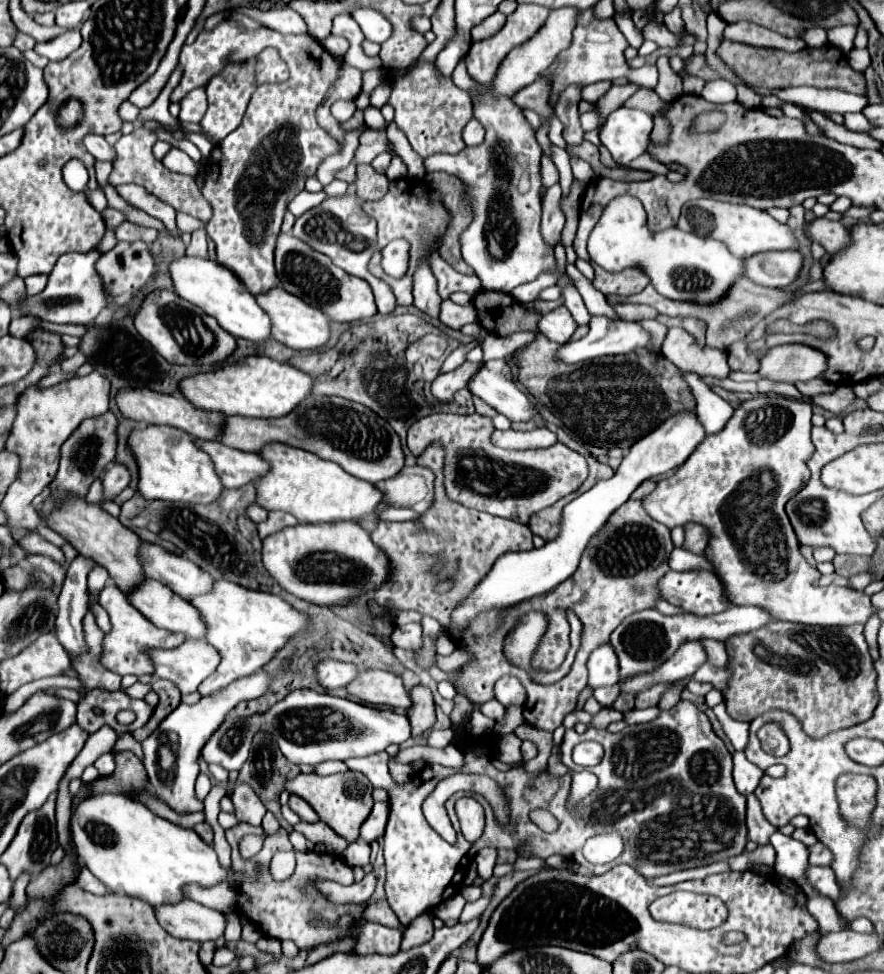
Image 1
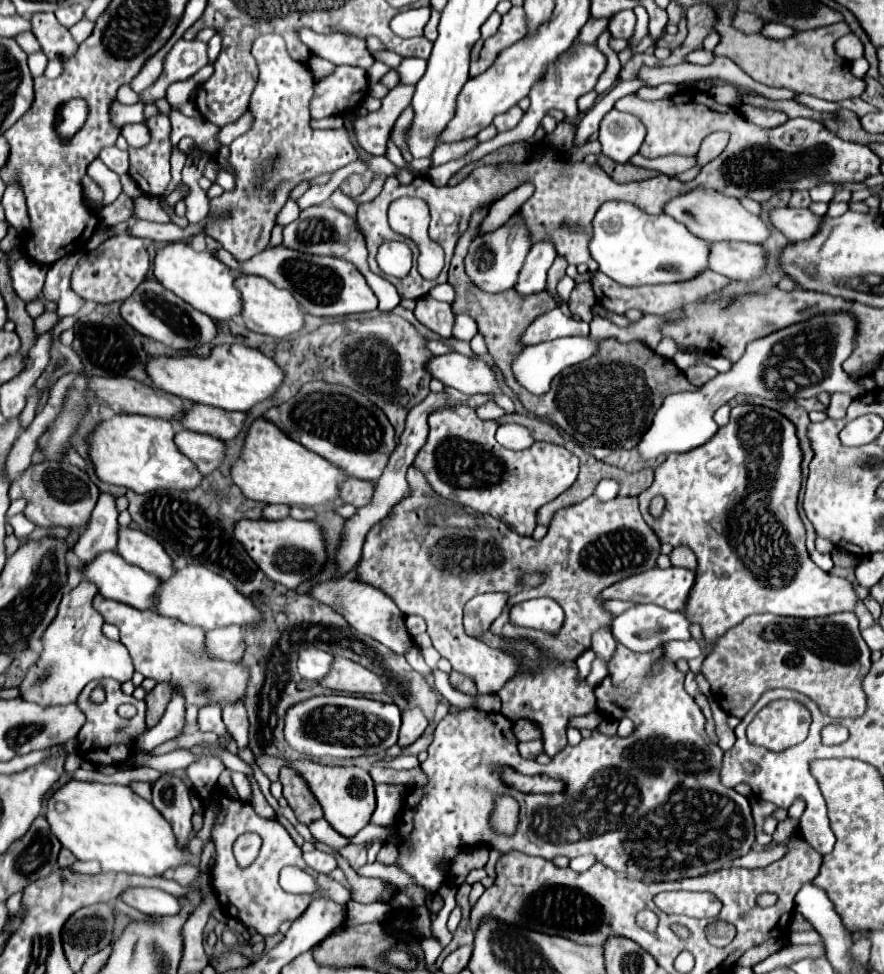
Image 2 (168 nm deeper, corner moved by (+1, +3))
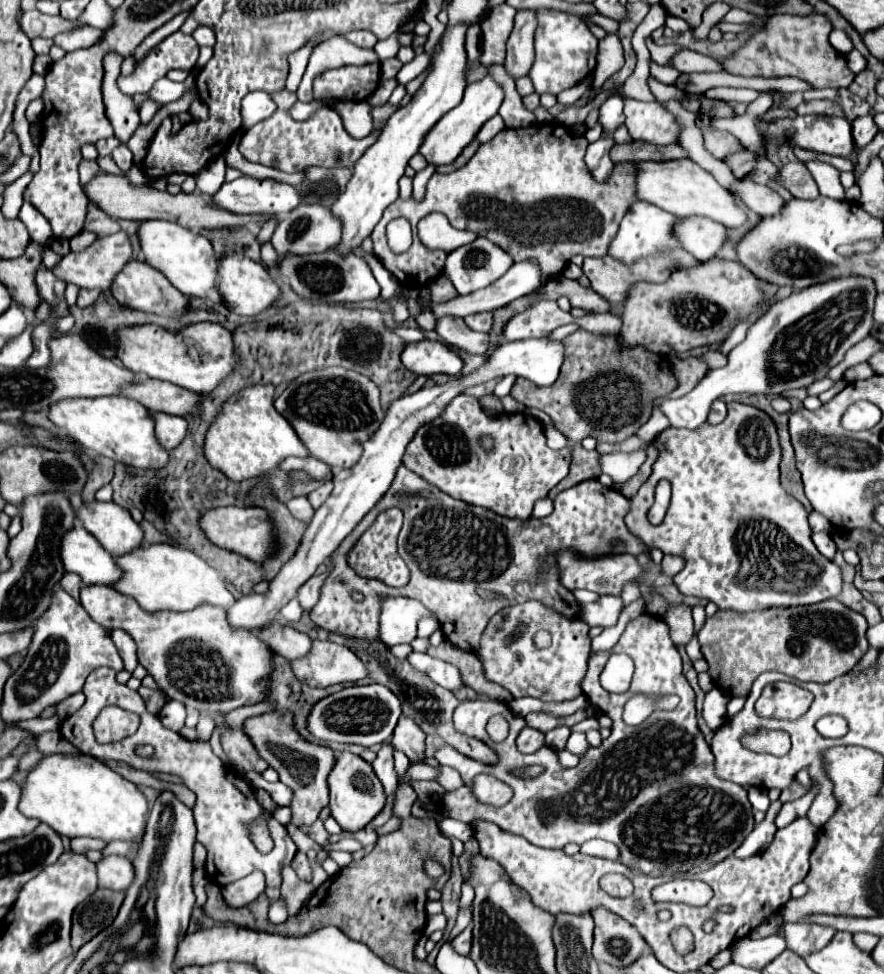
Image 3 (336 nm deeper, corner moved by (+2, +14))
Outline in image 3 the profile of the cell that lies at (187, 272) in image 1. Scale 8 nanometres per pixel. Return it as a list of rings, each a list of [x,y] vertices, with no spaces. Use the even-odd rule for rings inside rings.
[[[145,221],[139,229],[141,239],[141,251],[145,255],[145,261],[151,263],[157,271],[161,271],[173,287],[177,287],[181,293],[189,297],[201,297],[205,299],[211,289],[217,289],[217,265],[219,259],[215,257],[213,245],[207,237],[203,237],[197,231],[185,229],[171,221]]]

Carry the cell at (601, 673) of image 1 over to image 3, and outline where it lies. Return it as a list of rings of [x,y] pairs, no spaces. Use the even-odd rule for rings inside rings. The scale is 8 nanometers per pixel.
[[[601,595],[599,601],[581,605],[579,617],[589,625],[589,627],[613,627],[619,619],[619,613],[623,609],[623,601],[619,597],[611,595]]]

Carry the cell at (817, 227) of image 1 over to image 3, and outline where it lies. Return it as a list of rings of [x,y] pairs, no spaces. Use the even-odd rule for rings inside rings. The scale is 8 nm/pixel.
[[[739,179],[733,185],[733,195],[737,195],[751,211],[763,215],[763,217],[771,217],[783,211],[783,205],[787,203],[777,191],[765,187],[765,185],[757,185],[749,179]]]

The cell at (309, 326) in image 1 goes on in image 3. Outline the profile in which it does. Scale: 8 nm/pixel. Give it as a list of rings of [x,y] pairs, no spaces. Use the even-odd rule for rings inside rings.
[[[225,255],[219,261],[219,291],[223,295],[225,305],[233,313],[245,317],[255,317],[267,311],[271,303],[279,301],[281,297],[281,289],[277,281],[271,277],[271,273],[267,271],[267,267],[263,263],[255,263],[249,257],[241,257],[241,255]]]

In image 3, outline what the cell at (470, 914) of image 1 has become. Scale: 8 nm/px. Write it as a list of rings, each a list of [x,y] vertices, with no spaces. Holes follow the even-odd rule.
[[[439,913],[439,915],[429,915],[429,917],[427,917],[427,931],[429,931],[429,933],[433,933],[433,931],[437,931],[437,929],[445,929],[445,927],[447,927],[447,919],[445,919],[443,913]]]

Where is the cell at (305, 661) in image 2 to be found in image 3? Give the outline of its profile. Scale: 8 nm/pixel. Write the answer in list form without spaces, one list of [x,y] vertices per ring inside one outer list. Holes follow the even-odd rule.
[[[265,625],[261,631],[261,641],[265,641],[275,653],[281,653],[285,659],[293,661],[305,657],[311,651],[311,637],[287,627],[287,625]]]

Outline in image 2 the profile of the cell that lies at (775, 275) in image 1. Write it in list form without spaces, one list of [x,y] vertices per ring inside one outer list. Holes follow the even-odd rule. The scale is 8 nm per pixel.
[[[712,242],[708,268],[732,278],[754,280],[762,274],[764,252],[758,244],[748,242]]]

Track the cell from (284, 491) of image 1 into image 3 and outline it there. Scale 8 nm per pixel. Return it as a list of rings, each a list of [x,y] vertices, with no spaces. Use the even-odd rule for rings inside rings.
[[[253,385],[231,397],[213,421],[205,439],[207,461],[223,471],[231,481],[247,481],[271,473],[285,457],[309,457],[311,453],[297,437],[293,427],[273,407],[275,387]]]

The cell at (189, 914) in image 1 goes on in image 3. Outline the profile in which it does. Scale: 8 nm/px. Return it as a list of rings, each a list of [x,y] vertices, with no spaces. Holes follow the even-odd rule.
[[[109,855],[97,863],[97,875],[99,887],[111,891],[125,891],[131,887],[131,881],[135,879],[135,867],[127,857]]]

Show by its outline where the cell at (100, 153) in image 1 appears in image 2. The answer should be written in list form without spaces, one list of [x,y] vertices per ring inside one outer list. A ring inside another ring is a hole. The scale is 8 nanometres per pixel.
[[[112,146],[112,148],[104,148],[104,150],[100,152],[100,160],[102,160],[102,162],[104,162],[112,172],[116,172],[118,176],[126,174],[128,168],[130,168],[128,152],[118,150],[116,146]]]

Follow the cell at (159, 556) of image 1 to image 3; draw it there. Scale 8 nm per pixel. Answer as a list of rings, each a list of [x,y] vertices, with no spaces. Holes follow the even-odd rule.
[[[87,503],[79,509],[85,529],[115,557],[127,555],[143,545],[143,529],[127,509],[117,503]]]

